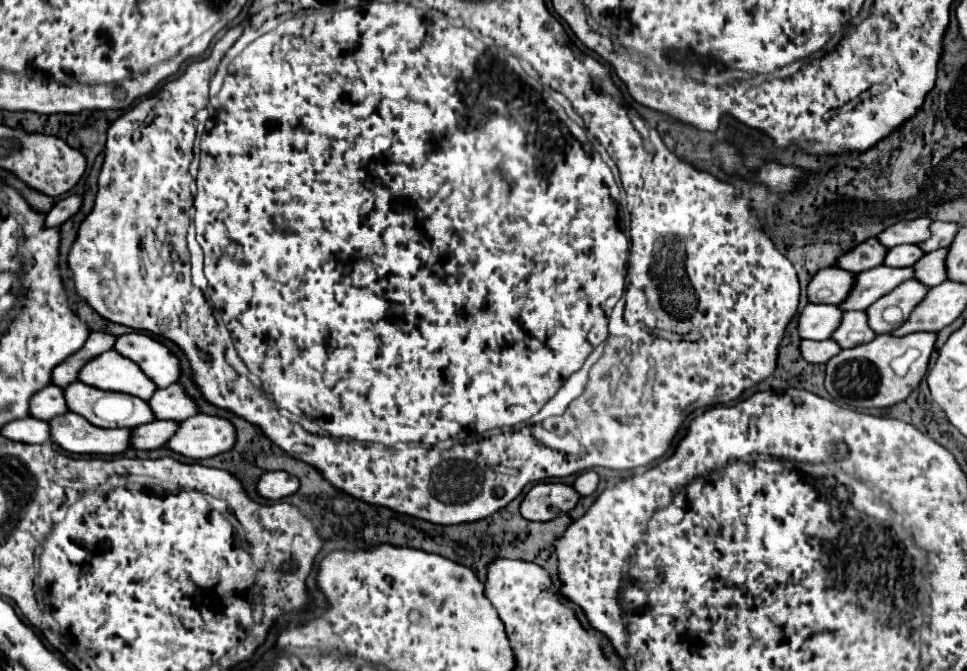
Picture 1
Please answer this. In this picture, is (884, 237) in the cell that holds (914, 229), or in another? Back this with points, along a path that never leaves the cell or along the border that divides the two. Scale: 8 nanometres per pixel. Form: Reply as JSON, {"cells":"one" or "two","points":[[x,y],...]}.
{"cells":"one","points":[[892,238]]}

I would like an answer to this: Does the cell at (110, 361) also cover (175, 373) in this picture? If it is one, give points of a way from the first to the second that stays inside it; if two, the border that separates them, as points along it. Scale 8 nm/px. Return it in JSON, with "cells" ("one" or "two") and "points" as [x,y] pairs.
{"cells":"two","points":[[114,349],[139,364],[139,368],[142,368],[143,372],[146,372],[147,376],[150,376],[151,380],[155,381],[158,389]]}

